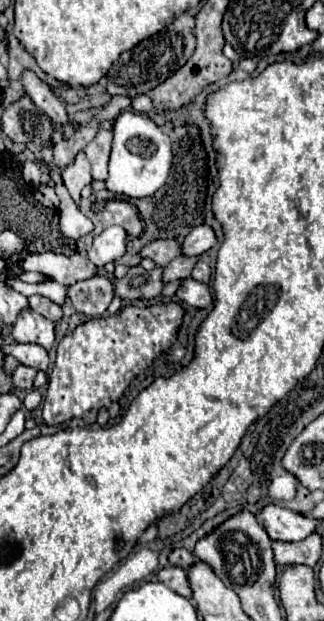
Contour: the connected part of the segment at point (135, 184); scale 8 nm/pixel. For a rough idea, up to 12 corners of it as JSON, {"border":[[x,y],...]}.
{"border":[[146,114],[116,116],[106,188],[130,198],[166,184],[168,134]]}

